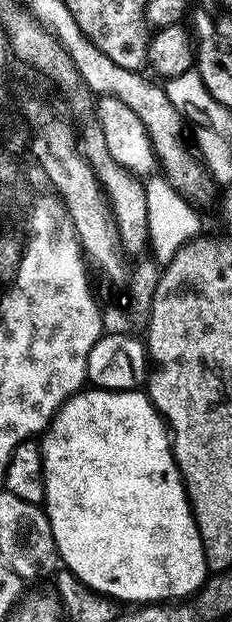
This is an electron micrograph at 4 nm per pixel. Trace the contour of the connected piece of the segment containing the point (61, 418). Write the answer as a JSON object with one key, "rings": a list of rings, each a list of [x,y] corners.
{"rings":[[[84,388],[72,398],[66,398],[63,406],[51,418],[41,438],[43,448],[43,475],[45,476],[45,496],[43,502],[47,519],[53,528],[53,540],[59,553],[59,561],[66,569],[73,571],[84,584],[98,594],[106,594],[108,598],[121,604],[150,604],[152,602],[170,602],[190,598],[196,594],[209,577],[203,541],[195,518],[191,515],[191,501],[187,499],[187,488],[183,485],[183,477],[179,465],[175,463],[175,451],[171,449],[171,436],[167,423],[163,421],[159,411],[151,403],[142,389],[134,390],[101,390]]]}

